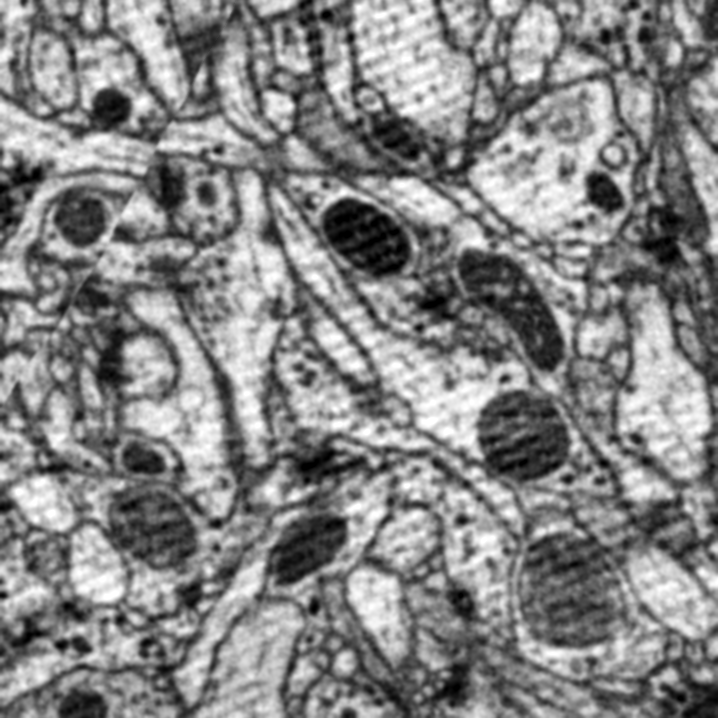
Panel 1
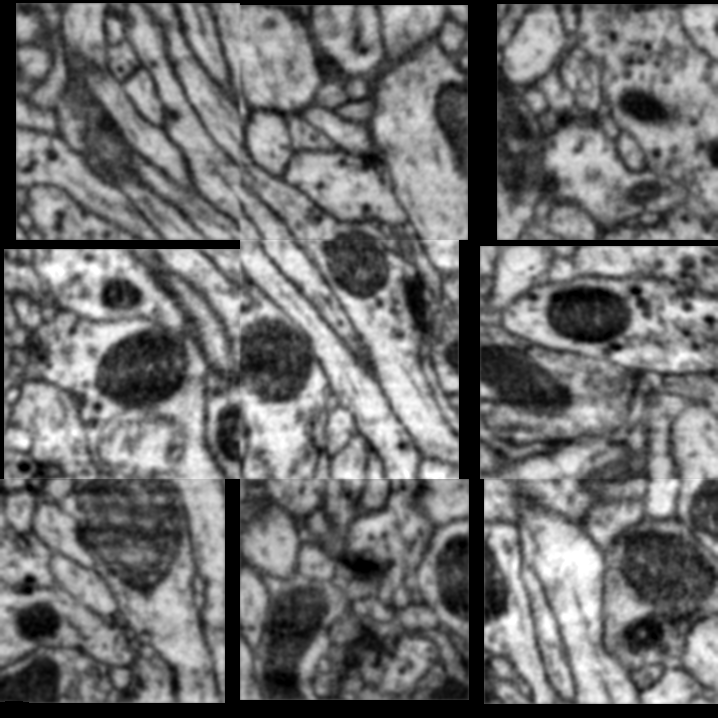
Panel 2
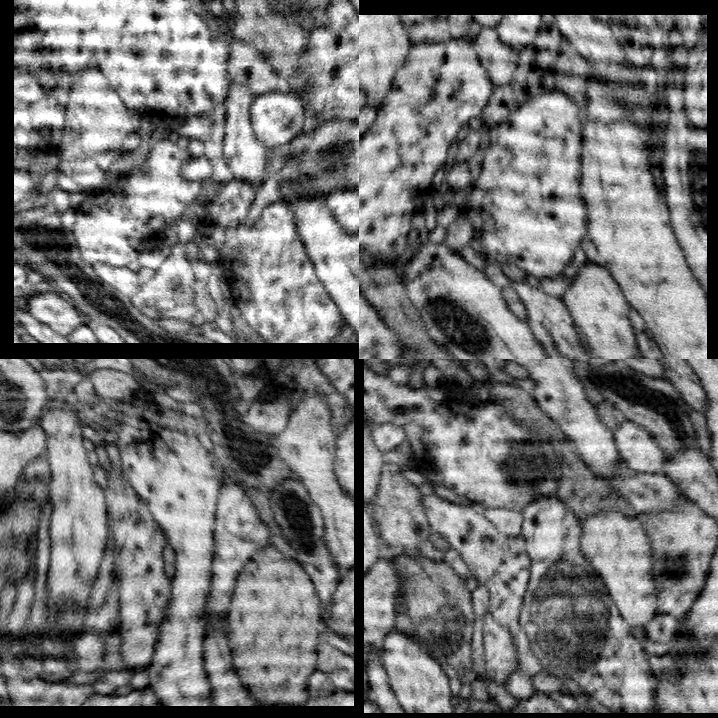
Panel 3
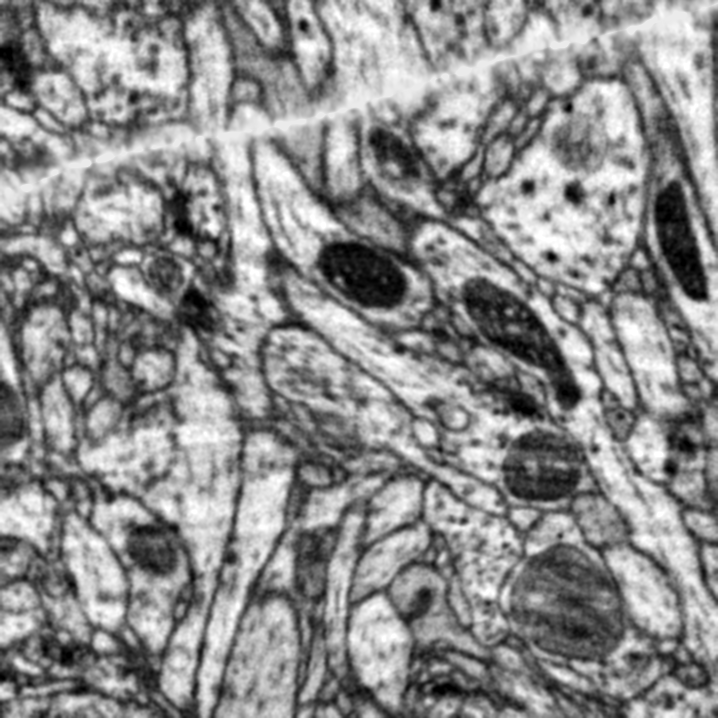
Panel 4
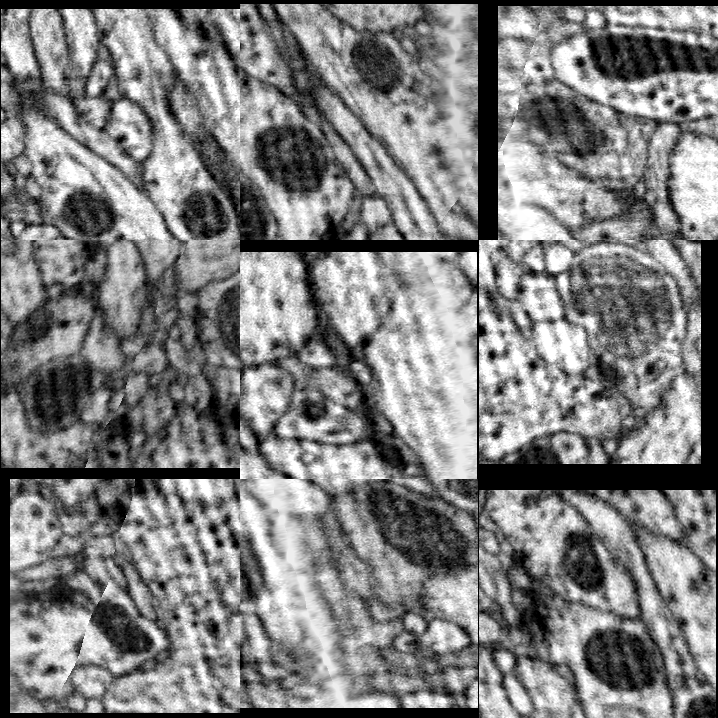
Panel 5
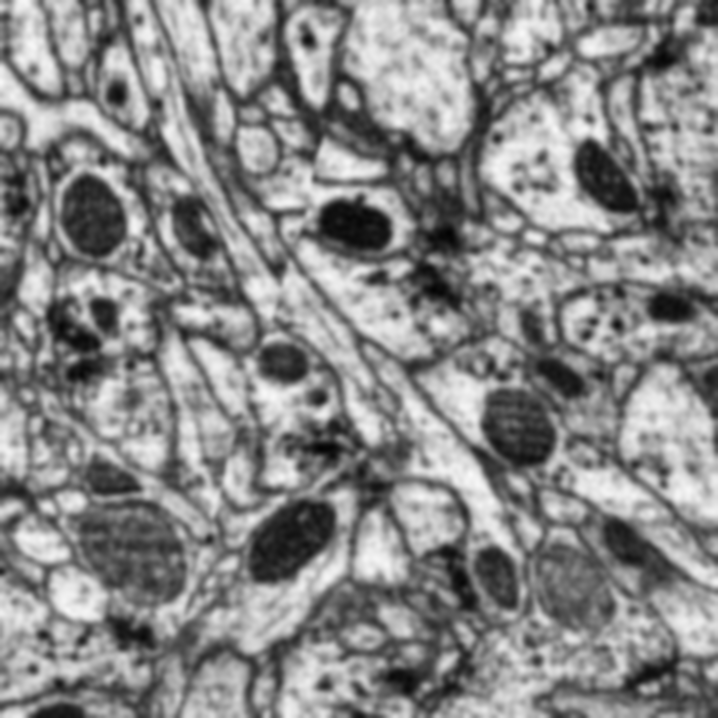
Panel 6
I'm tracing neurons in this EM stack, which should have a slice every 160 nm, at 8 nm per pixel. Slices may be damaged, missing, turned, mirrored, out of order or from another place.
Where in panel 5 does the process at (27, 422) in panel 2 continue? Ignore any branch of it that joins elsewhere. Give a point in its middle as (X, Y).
(554, 696)

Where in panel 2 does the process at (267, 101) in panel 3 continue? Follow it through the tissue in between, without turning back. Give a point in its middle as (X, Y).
(269, 144)

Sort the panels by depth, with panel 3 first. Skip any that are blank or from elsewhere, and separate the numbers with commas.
3, 4, 1, 6, 5, 2

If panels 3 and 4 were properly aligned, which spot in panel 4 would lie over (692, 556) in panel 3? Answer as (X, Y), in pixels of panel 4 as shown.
(698, 567)

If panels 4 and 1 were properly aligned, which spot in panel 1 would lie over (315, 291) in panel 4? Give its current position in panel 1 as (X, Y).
(328, 270)

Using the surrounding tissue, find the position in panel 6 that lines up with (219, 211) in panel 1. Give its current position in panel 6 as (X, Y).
(207, 256)

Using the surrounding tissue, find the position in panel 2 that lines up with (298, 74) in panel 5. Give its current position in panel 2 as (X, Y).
(278, 272)

